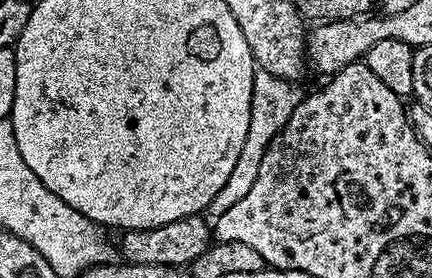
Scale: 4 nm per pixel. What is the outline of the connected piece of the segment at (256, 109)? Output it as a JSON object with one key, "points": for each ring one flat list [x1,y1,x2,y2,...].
{"points":[[257,68,254,76,254,83,251,87,250,98,250,125,246,132,246,142,243,143,242,151,238,154,238,163,234,165,230,178,226,178,224,186,218,190,218,194,211,200,208,210,213,217,218,217,230,210,230,207,247,195,247,191,254,186,254,181,258,178,258,169,262,164,262,157,265,147,269,144,282,126,289,121,290,114,300,105,303,93,299,92,293,81,278,78,277,75,270,74,269,71]]}

